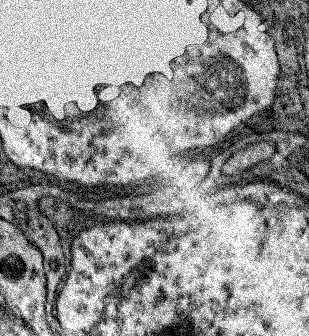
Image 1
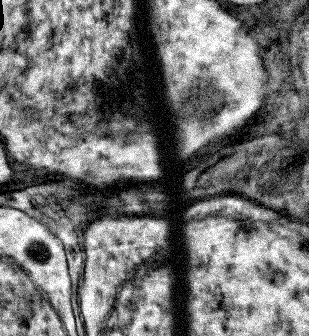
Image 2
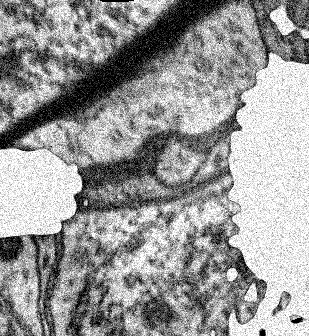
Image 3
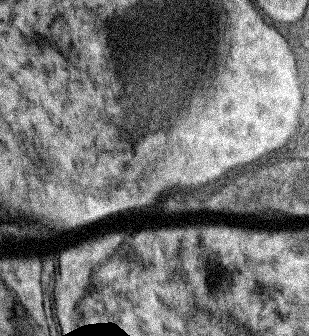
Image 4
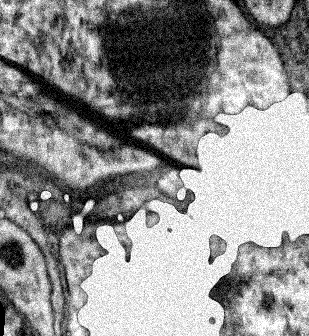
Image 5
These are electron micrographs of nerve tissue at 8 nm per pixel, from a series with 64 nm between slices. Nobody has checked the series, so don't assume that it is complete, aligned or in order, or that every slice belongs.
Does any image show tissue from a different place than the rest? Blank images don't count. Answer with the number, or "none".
none

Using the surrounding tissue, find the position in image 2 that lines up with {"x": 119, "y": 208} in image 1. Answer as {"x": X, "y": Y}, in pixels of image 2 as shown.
{"x": 132, "y": 200}

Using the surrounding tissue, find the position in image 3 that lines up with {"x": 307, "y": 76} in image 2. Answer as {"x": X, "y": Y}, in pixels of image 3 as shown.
{"x": 301, "y": 55}

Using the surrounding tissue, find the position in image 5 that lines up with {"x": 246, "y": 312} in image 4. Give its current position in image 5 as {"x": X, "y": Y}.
{"x": 253, "y": 324}

